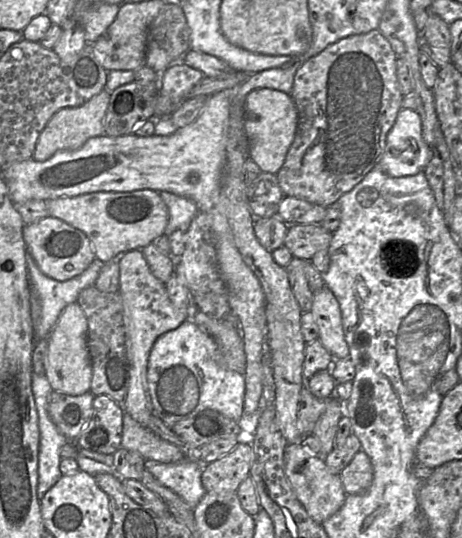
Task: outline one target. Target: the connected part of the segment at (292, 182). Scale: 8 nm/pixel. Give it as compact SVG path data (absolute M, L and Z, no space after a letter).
M378 29L365 34L353 35L341 39L336 43L329 45L317 55L303 61L302 66L295 74L292 92L290 95L297 110L296 133L287 152L284 164L276 175L278 184L285 197L295 197L328 208L342 195L351 191L357 184L359 184L379 162L386 146L387 135L393 127L397 115L401 110L401 103L404 97L399 88L396 62L397 55L395 54L389 41Z

